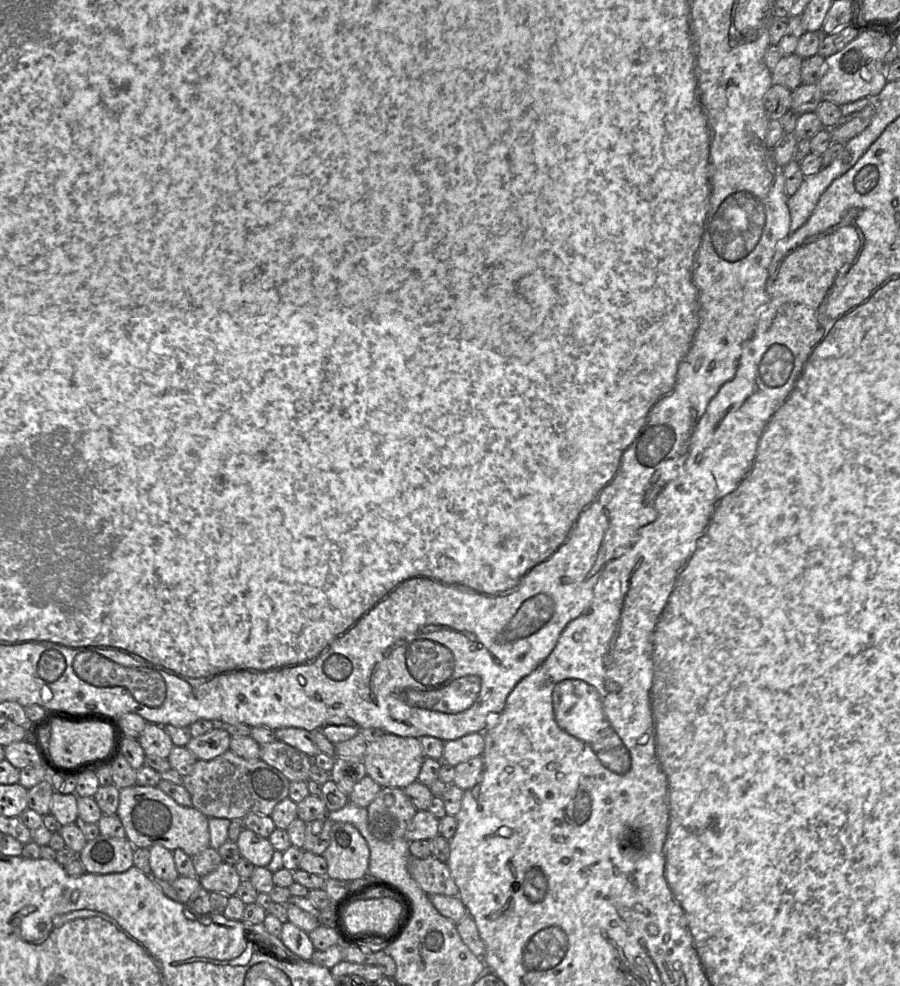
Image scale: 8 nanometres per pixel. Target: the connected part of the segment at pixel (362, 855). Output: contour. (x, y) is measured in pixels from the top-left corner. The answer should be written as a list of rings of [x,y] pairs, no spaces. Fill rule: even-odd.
[[[333,822],[330,844],[322,855],[327,862],[326,878],[352,881],[369,872],[369,846],[351,823]]]

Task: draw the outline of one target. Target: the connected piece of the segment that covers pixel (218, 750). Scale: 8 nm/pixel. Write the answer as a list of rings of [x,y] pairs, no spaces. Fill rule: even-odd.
[[[215,725],[207,733],[192,737],[187,748],[198,760],[209,760],[230,750],[232,736],[220,725]]]

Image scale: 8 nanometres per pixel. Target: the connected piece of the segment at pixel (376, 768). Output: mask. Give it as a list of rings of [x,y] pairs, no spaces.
[[[385,733],[378,740],[368,743],[363,757],[367,775],[386,788],[405,788],[418,781],[424,760],[425,754],[419,738],[390,733]]]

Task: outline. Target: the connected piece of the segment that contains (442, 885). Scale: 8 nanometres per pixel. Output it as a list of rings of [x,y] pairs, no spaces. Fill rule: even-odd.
[[[410,854],[407,869],[427,894],[459,896],[459,889],[451,876],[447,863],[441,862],[433,855],[418,858]]]

